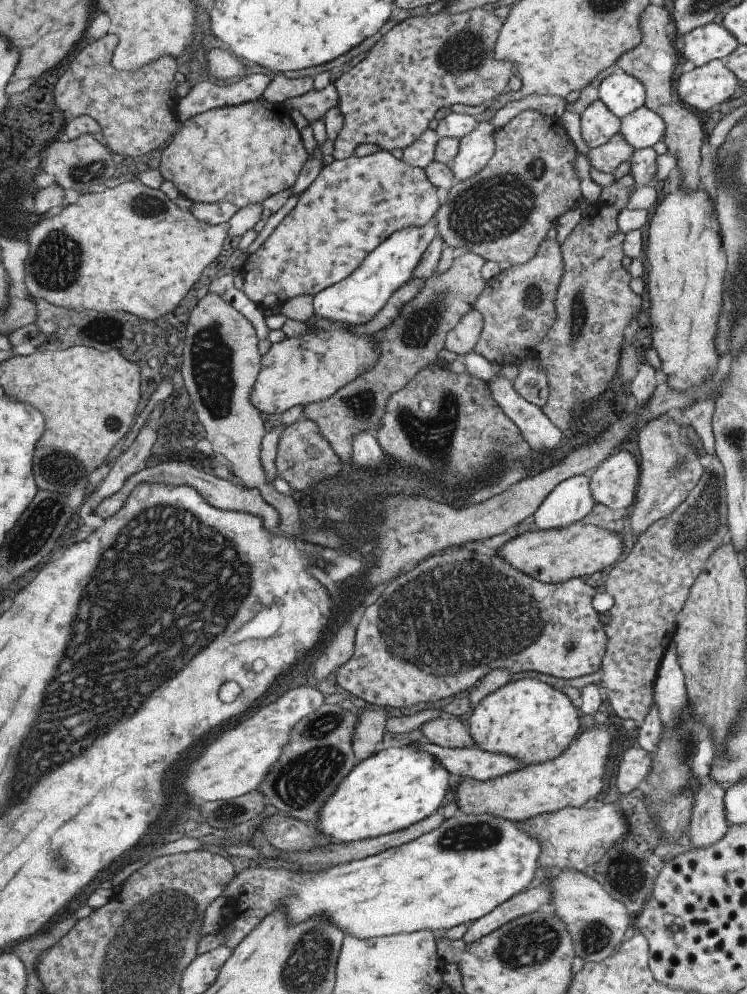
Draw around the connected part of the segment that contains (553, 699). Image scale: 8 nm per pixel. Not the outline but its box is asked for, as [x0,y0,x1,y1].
[463,678,579,767]

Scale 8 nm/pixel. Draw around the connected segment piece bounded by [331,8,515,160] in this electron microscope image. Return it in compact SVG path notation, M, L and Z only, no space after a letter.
M443 8L434 14L409 17L383 34L366 52L363 60L333 82L338 96L336 107L344 119L343 127L334 138L331 153L334 160L350 157L359 144L375 144L381 151L387 152L395 148L403 150L427 129L436 109L452 104L477 106L507 89L507 81L515 66L492 57L500 28L501 23L492 12L482 8L454 15L445 13Z

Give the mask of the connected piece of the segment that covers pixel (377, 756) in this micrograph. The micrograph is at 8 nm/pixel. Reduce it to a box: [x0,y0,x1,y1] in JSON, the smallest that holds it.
[316,746,449,843]

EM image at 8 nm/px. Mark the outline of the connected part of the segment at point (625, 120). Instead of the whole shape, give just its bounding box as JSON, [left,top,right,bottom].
[618,105,664,150]

